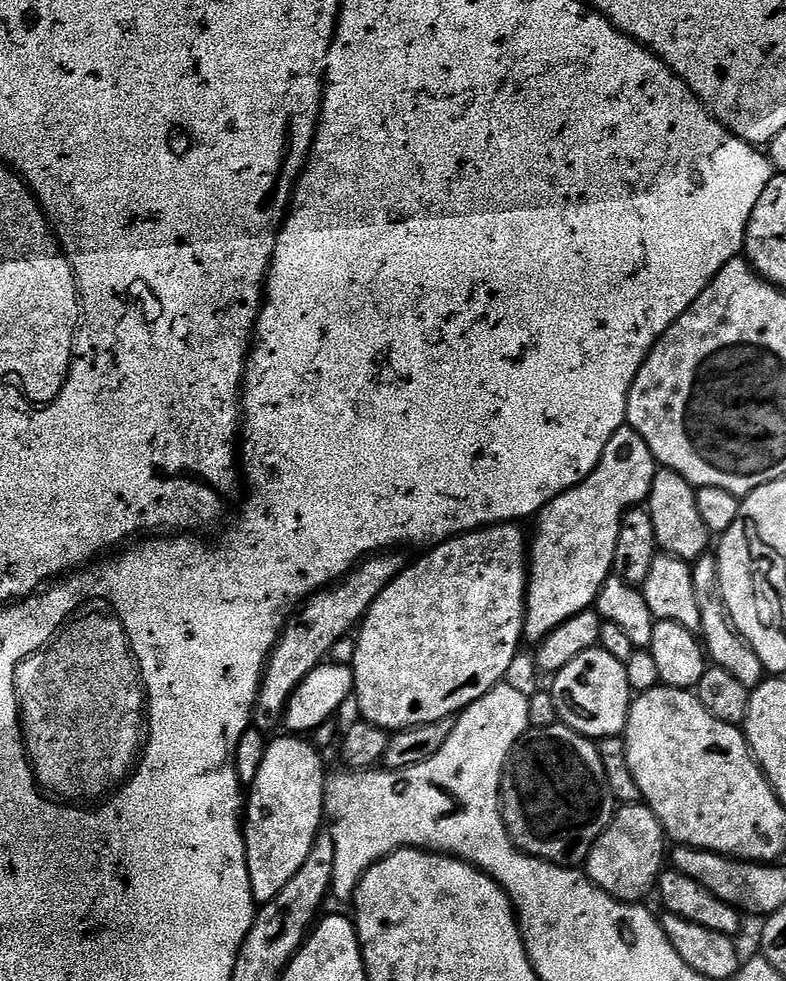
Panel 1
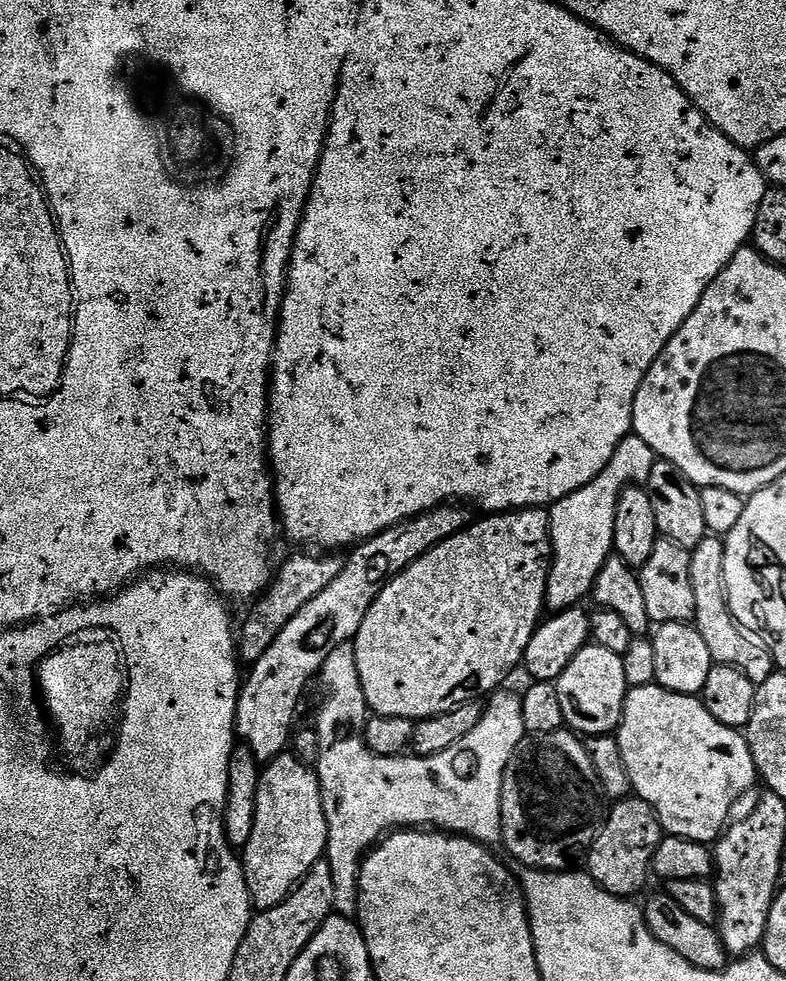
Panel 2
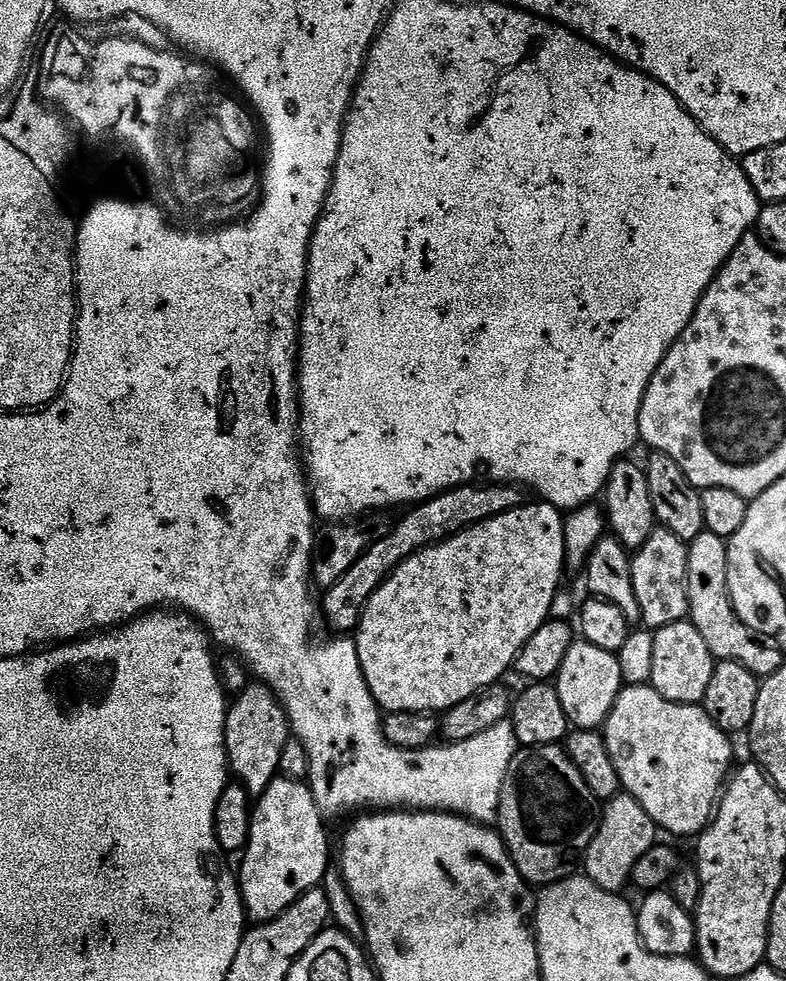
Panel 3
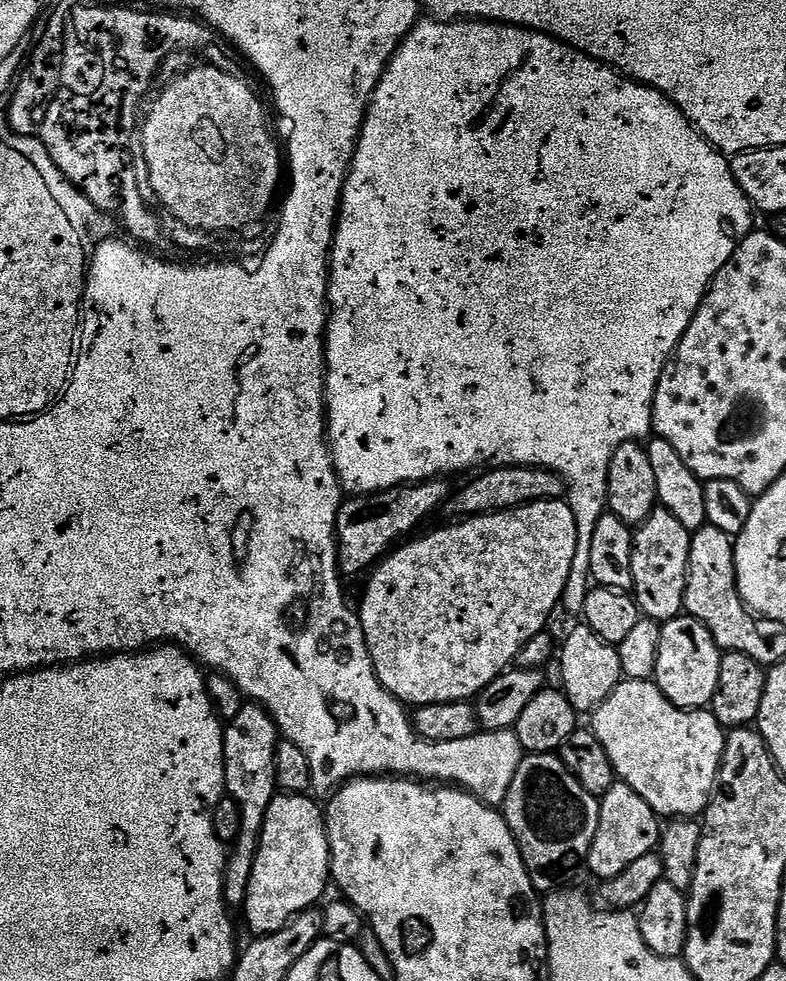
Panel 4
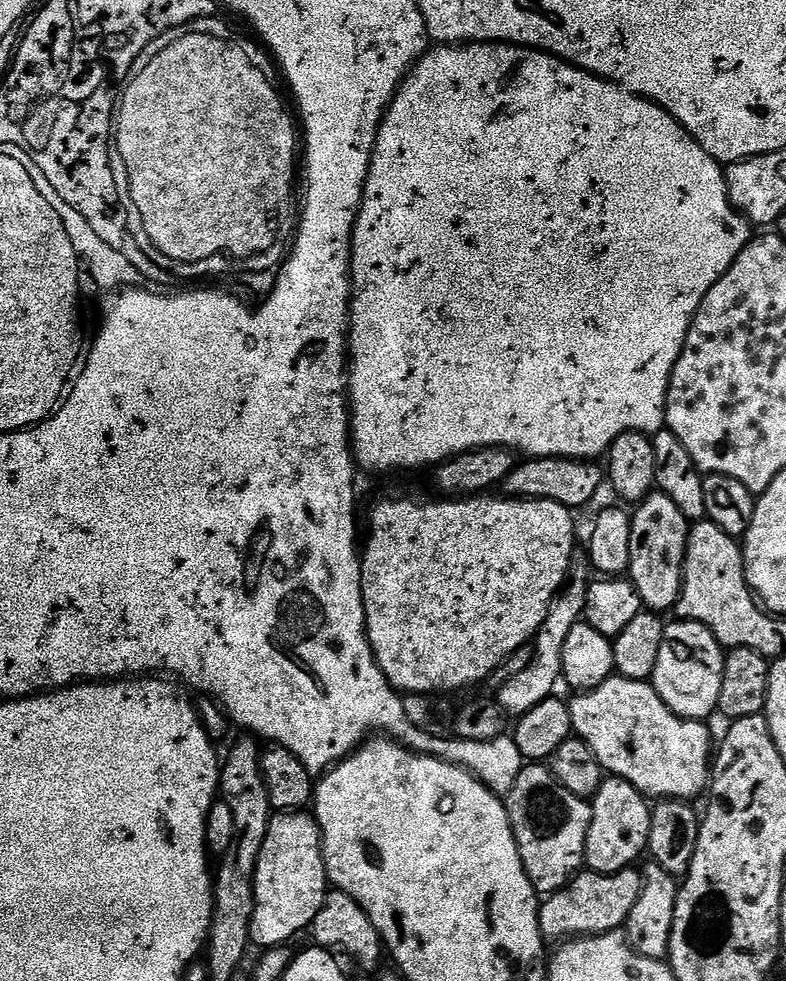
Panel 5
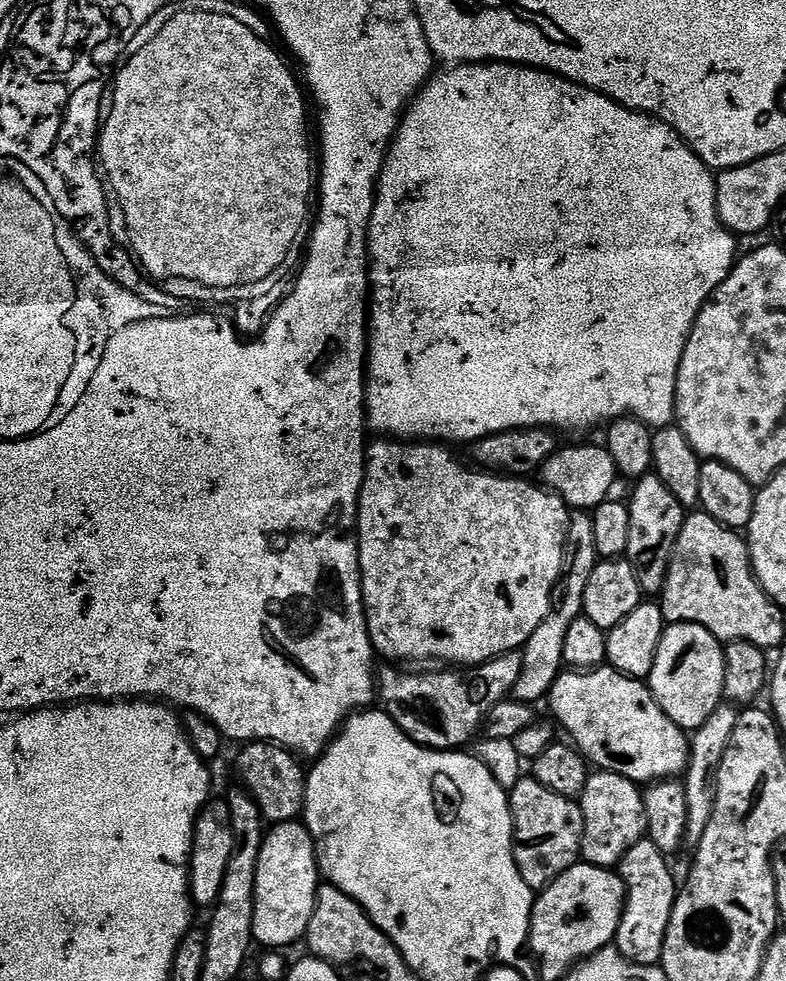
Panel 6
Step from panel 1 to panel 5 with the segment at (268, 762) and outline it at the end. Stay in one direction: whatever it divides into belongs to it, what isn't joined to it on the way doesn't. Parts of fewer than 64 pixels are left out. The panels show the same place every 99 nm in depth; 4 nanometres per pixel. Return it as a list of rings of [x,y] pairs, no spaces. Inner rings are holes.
[[[307,811],[276,812],[266,830],[266,842],[262,854],[258,854],[258,866],[254,878],[254,914],[250,922],[250,941],[260,950],[287,945],[299,932],[307,933],[318,910],[322,910],[330,885],[324,869],[324,845],[320,843],[320,828],[315,815]]]

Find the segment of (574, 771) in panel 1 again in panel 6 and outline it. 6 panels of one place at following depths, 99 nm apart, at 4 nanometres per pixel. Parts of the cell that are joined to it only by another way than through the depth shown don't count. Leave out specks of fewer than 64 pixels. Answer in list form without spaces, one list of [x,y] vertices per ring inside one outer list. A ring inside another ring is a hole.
[[[522,778],[510,789],[516,865],[533,890],[543,890],[581,859],[584,815],[573,797],[554,794],[542,782]]]

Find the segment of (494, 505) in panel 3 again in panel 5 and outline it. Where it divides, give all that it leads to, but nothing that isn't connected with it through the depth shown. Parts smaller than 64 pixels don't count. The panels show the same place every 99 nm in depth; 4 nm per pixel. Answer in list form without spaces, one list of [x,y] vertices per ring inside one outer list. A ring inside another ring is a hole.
[[[537,456],[528,458],[523,462],[517,463],[514,471],[504,479],[502,490],[505,490],[503,493],[510,498],[518,500],[549,500],[550,502],[558,502],[566,509],[577,510],[576,508],[586,507],[599,494],[600,483],[602,485],[605,483],[605,469],[601,465],[599,468],[596,464],[599,463],[592,460],[572,460],[569,456]]]

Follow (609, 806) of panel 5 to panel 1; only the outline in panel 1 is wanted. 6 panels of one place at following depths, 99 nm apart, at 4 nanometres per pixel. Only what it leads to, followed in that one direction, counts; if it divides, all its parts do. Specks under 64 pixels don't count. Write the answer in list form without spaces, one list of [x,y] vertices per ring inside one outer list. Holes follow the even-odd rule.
[[[625,804],[617,807],[616,817],[610,822],[610,826],[593,844],[588,862],[586,874],[602,891],[608,892],[616,900],[625,902],[643,901],[643,896],[653,895],[660,879],[660,873],[666,868],[666,848],[664,852],[664,840],[666,833],[660,824],[659,818],[652,813],[647,804]]]

